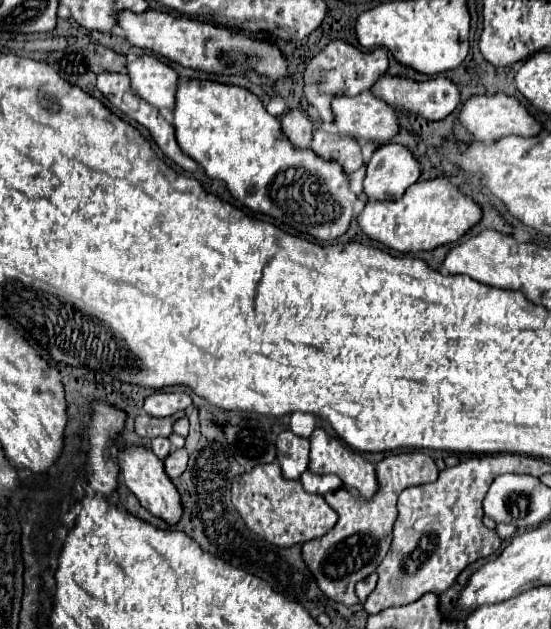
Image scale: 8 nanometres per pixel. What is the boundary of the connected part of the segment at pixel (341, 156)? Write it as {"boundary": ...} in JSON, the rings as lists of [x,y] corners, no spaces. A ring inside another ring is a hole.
{"boundary":[[[318,129],[314,133],[314,139],[312,139],[310,147],[322,159],[338,161],[348,175],[358,171],[364,165],[364,159],[362,159],[362,153],[360,153],[360,145],[358,145],[356,139]]]}

